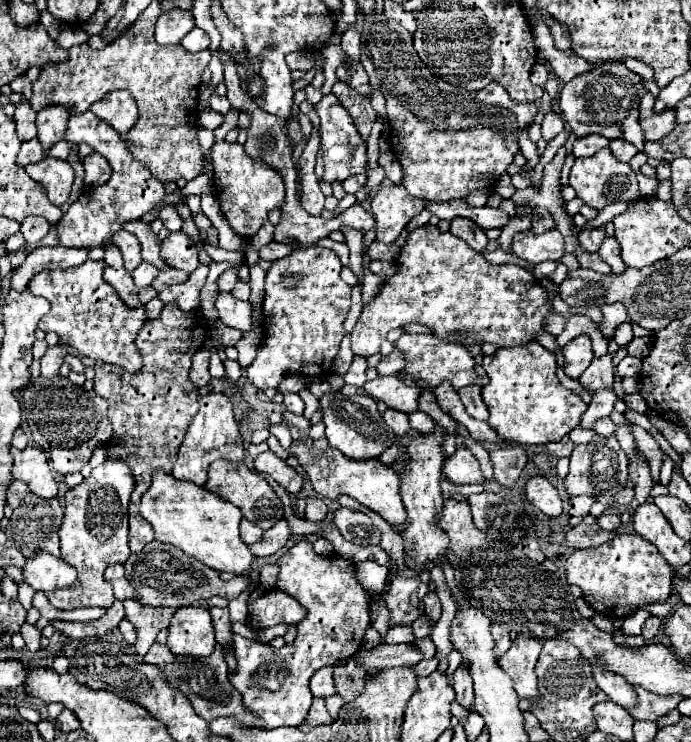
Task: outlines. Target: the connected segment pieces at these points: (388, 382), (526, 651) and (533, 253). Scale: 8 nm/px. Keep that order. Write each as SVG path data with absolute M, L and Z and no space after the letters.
M376 377L374 381L366 381L364 391L396 411L414 413L418 409L420 389L406 385L400 377Z
M520 635L512 641L512 647L498 661L502 671L514 681L514 689L520 699L536 701L540 697L538 677L534 673L540 649L542 643L538 639Z
M546 231L542 235L532 233L516 233L512 241L514 255L530 261L530 263L542 263L542 261L560 261L564 255L564 239L560 231Z

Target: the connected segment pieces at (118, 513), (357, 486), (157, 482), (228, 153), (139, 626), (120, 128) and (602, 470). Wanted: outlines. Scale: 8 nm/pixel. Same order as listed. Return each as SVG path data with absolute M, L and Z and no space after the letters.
M106 461L98 465L90 477L80 485L68 489L64 495L64 519L58 531L62 559L76 567L78 579L72 587L48 593L52 607L78 609L78 607L110 607L114 603L112 587L104 581L102 573L112 563L126 563L130 557L128 547L128 501L134 489L132 471L126 461Z
M294 443L292 453L298 457L300 467L308 473L318 495L336 499L338 495L348 493L350 497L378 513L382 519L386 519L394 529L404 523L404 505L400 499L400 475L390 465L384 465L380 459L372 461L348 459L334 447L328 447L326 451L310 451L304 443Z
M156 469L152 473L152 485L142 497L140 515L154 527L158 541L176 545L186 555L220 573L230 571L234 575L244 575L252 569L256 557L240 537L240 509L196 483L178 481L170 473Z
M216 141L212 145L212 167L216 195L228 225L240 237L252 237L268 221L268 213L286 203L286 185L280 171L268 167L264 159L252 159L242 145Z
M134 599L122 601L124 609L126 609L126 619L136 627L136 657L144 657L150 649L150 645L156 641L156 635L160 629L168 627L170 617L172 617L172 609L154 609L154 607L142 607L138 605Z
M112 91L98 99L90 111L98 117L110 123L118 133L126 133L132 129L132 125L138 119L138 109L136 101L128 91Z
M596 437L588 445L576 445L570 455L570 473L564 477L564 487L570 497L590 495L598 503L614 507L616 493L626 487L628 481L628 457L620 449L616 437Z

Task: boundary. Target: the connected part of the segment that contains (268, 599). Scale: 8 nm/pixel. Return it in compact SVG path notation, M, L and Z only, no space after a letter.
M262 595L262 601L256 599L248 609L248 623L252 629L274 627L278 623L294 623L294 619L300 621L306 613L306 609L290 595Z

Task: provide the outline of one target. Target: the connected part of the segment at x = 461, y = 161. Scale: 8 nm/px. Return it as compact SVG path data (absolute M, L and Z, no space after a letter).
M376 13L366 17L362 29L362 65L370 77L370 85L378 87L386 97L386 113L390 125L390 145L402 165L402 181L410 195L426 201L452 201L464 199L478 189L494 189L498 177L502 177L516 153L520 153L518 137L530 121L536 117L536 103L518 103L508 97L508 91L492 83L480 91L466 91L448 83L432 83L432 71L418 57L412 35L396 21Z

